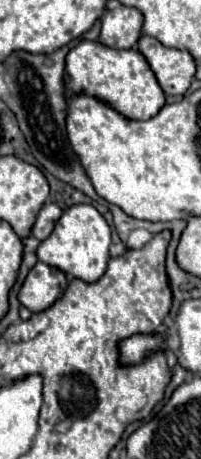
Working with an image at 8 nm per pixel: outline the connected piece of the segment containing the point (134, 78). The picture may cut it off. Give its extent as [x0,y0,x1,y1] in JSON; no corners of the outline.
[65,41,165,119]

